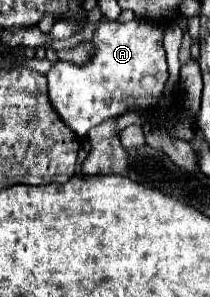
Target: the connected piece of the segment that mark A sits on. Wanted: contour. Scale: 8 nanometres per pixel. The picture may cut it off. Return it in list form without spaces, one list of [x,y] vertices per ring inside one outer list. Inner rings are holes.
[[[140,17],[132,19],[130,23],[118,23],[118,21],[106,21],[102,19],[98,23],[98,29],[94,33],[94,49],[96,55],[92,61],[88,61],[86,65],[72,65],[66,61],[58,61],[56,65],[52,65],[52,69],[48,71],[48,91],[50,91],[50,101],[54,105],[54,109],[58,111],[58,115],[62,117],[62,121],[66,121],[66,125],[80,137],[86,139],[88,131],[96,125],[100,125],[106,119],[116,119],[124,113],[128,113],[132,107],[140,107],[144,111],[148,111],[152,117],[158,115],[158,109],[162,105],[162,93],[168,81],[168,65],[166,65],[166,53],[162,47],[162,35],[164,35],[164,27],[152,21],[142,21]]]

